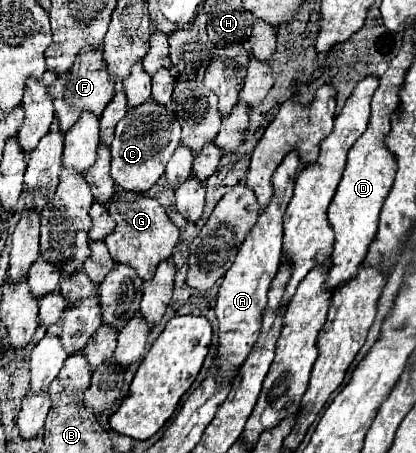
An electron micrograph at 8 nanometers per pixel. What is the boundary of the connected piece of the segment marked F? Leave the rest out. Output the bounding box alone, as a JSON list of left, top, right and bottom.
[50,46,116,132]

